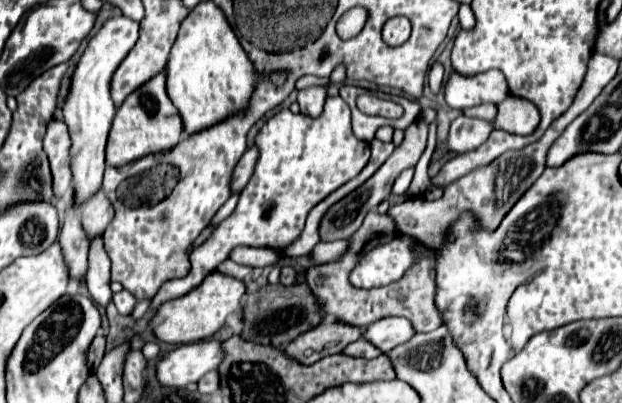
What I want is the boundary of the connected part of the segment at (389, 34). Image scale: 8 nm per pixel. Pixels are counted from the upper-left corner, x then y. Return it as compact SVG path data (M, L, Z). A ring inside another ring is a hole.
M394 17L384 25L384 41L388 45L402 45L410 37L410 21L404 17Z

